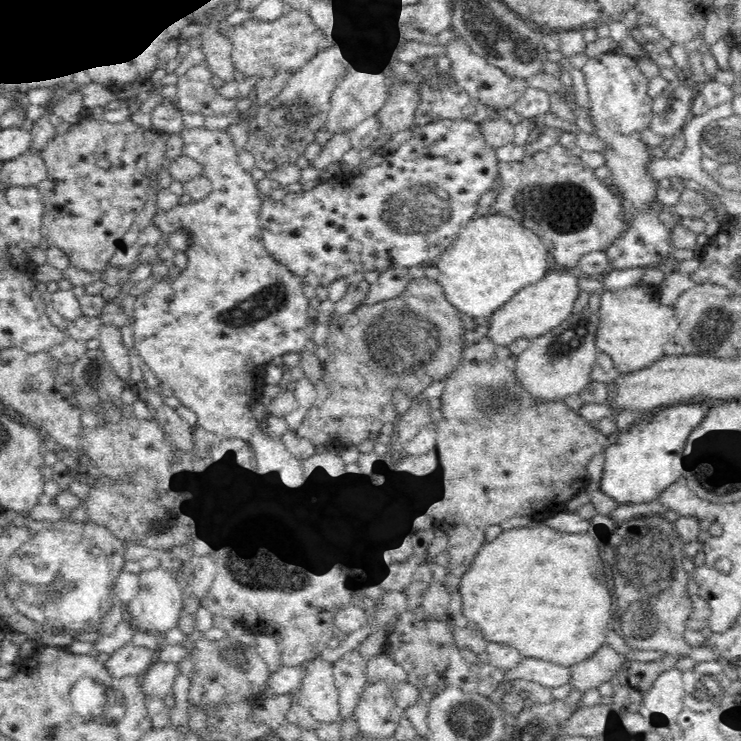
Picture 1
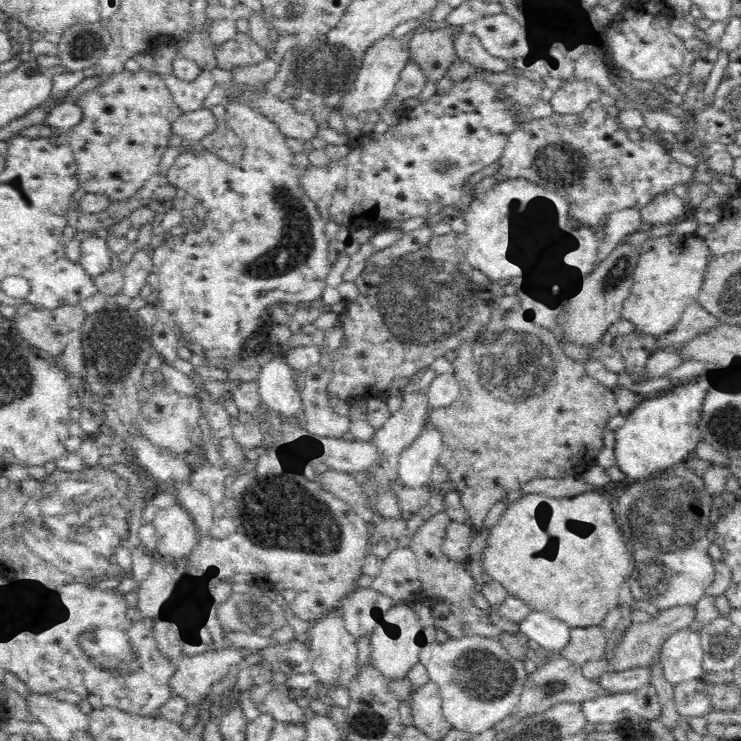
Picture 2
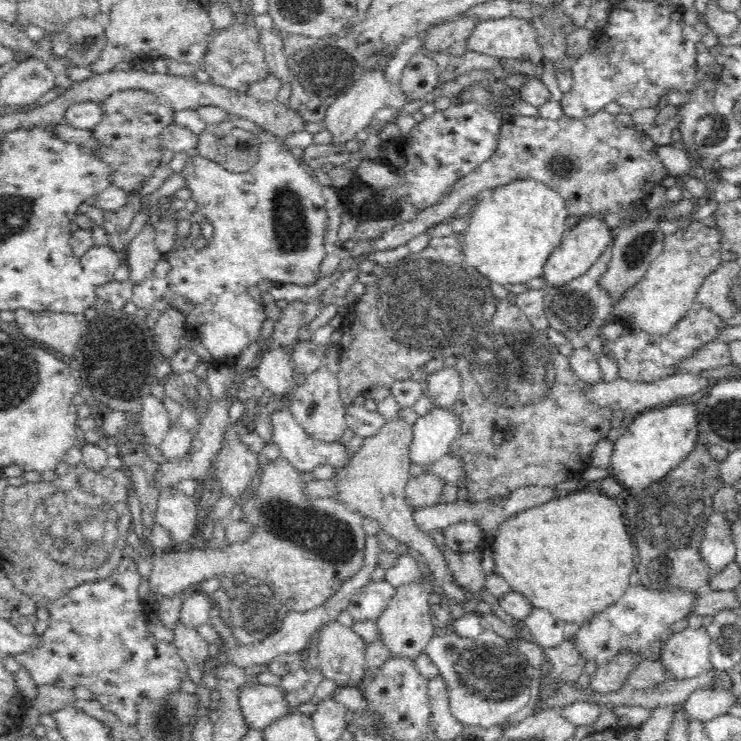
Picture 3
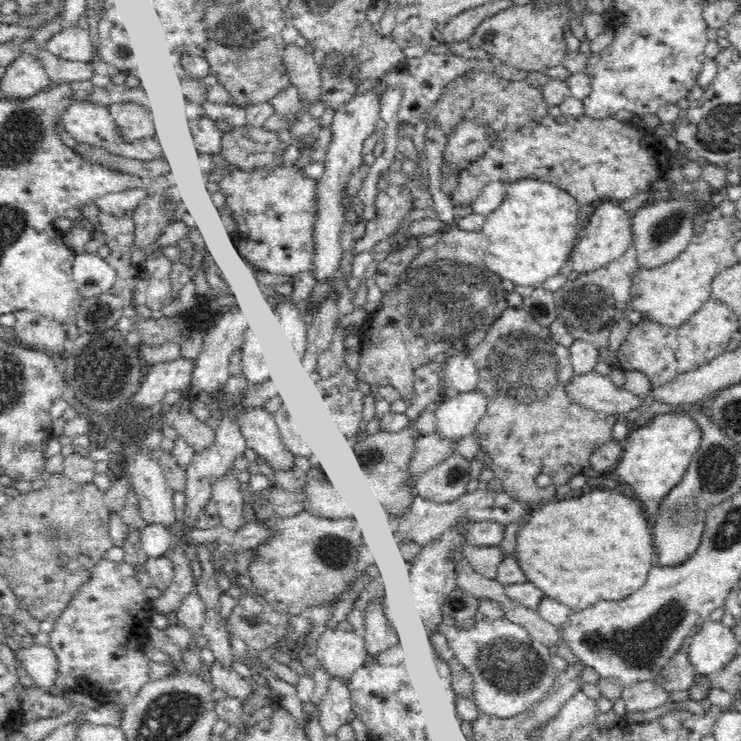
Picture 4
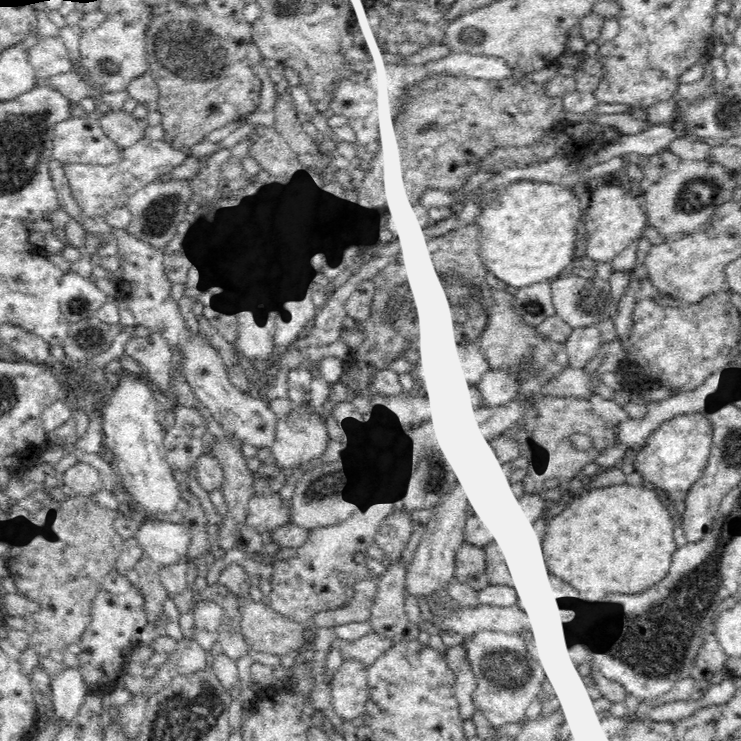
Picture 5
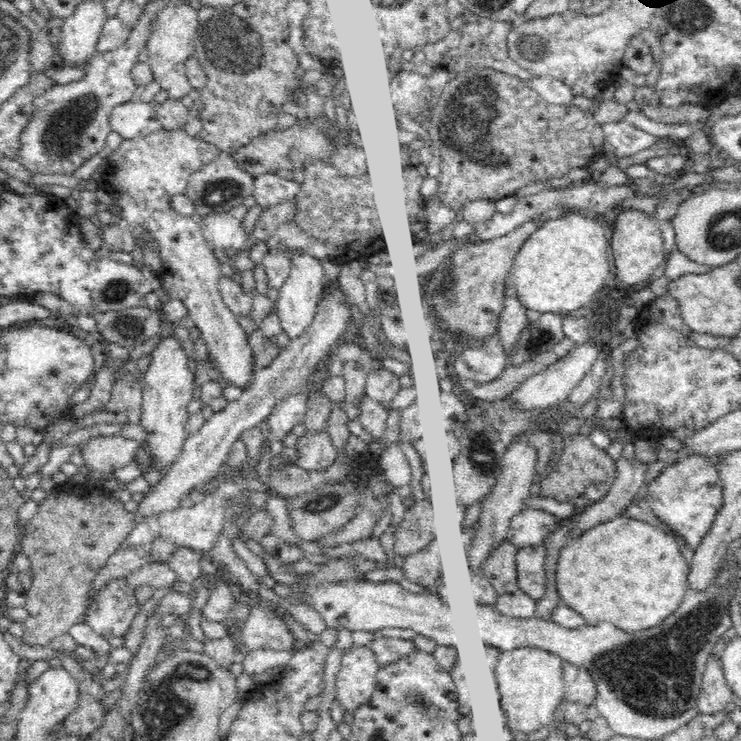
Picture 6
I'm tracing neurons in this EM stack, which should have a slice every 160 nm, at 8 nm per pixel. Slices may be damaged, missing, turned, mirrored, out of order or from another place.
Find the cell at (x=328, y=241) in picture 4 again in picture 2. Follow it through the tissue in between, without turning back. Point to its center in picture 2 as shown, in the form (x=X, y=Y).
(x=381, y=66)

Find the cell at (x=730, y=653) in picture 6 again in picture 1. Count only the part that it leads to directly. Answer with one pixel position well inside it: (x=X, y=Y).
(x=663, y=702)

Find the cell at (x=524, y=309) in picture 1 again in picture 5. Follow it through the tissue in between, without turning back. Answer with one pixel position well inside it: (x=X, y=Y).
(x=615, y=220)

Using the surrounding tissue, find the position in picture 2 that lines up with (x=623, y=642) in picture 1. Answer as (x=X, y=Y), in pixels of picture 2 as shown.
(x=634, y=603)

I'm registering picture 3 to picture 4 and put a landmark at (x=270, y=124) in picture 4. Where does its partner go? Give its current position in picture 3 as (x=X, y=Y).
(x=256, y=130)

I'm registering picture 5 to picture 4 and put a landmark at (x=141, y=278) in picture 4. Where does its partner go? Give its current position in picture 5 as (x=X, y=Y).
(x=128, y=290)

